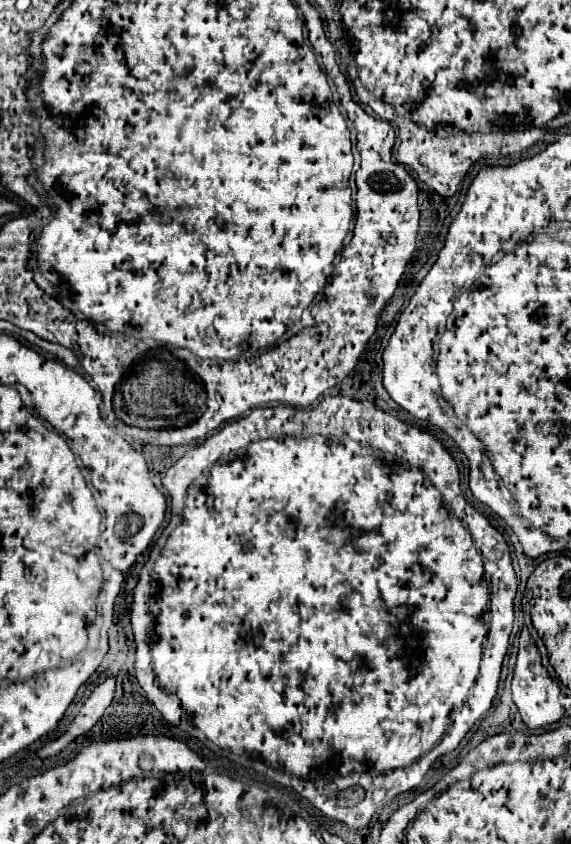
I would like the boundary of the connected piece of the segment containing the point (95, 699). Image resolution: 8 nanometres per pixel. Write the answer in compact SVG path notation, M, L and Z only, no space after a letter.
M109 677L109 679L105 679L101 685L95 687L95 691L91 693L91 697L89 697L89 699L85 701L85 705L81 707L79 715L73 719L73 723L71 723L71 727L67 729L67 733L61 735L59 739L51 741L49 745L41 747L41 749L37 751L37 755L39 755L41 759L45 759L45 757L49 757L49 755L57 755L57 753L59 753L61 749L65 749L75 737L79 737L79 735L83 735L85 731L89 731L89 729L97 723L97 719L103 715L103 711L111 705L113 693L115 693L115 679Z

